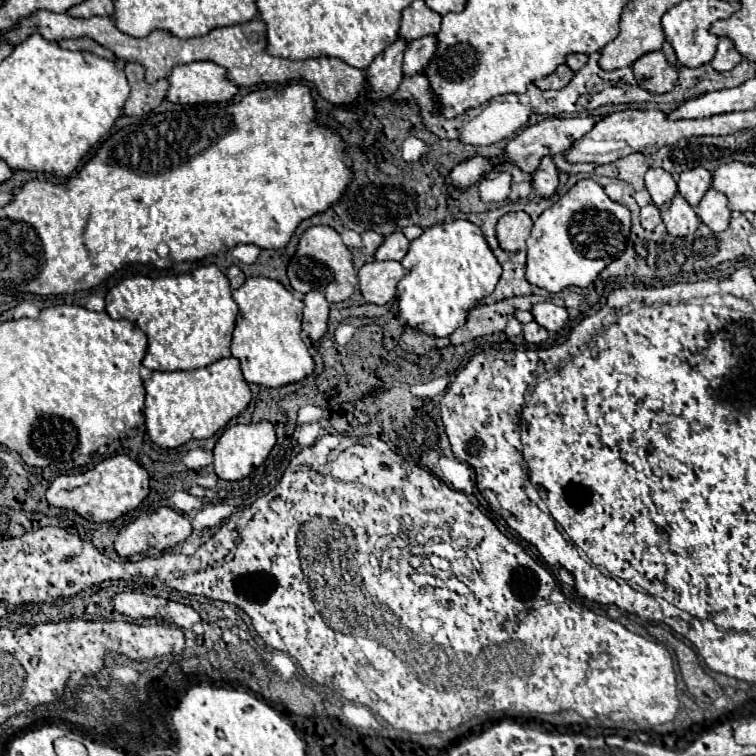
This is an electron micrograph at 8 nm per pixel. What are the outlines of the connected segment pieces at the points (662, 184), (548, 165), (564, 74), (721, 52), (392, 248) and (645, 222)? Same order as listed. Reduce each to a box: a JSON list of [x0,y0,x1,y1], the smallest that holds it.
[[646,168,678,210],[532,156,558,198],[536,64,574,90],[712,36,742,72],[374,232,410,262],[640,204,662,230]]

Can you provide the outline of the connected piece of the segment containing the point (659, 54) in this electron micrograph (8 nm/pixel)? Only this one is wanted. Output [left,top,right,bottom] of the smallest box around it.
[632,50,678,94]

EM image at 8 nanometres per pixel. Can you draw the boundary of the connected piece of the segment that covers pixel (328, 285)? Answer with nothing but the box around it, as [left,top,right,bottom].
[288,226,358,302]

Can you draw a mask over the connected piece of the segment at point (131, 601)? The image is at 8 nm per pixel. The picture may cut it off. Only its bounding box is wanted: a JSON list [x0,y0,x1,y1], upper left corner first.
[114,592,156,618]

